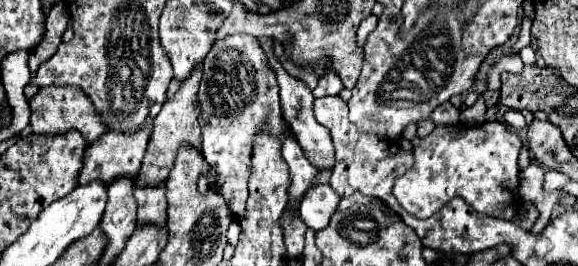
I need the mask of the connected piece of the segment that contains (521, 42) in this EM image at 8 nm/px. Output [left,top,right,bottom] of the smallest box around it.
[511,16,531,53]

